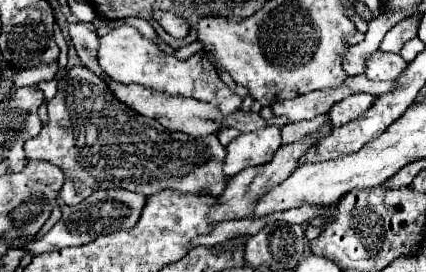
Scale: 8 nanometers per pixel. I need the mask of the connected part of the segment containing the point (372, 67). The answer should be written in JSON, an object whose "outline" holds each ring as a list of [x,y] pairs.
{"outline":[[[375,51],[367,59],[365,75],[369,79],[373,79],[373,81],[385,81],[385,79],[391,79],[393,81],[399,73],[403,73],[405,67],[407,67],[407,63],[405,63],[405,59],[401,55]]]}

